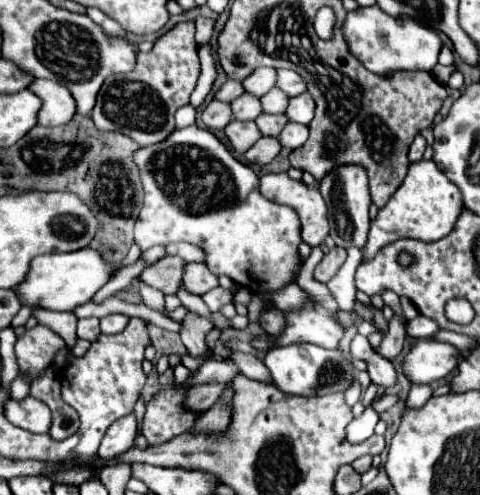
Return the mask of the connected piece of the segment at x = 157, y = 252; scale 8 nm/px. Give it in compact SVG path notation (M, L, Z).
M153 246L153 248L149 248L141 254L141 260L145 260L147 264L153 264L153 262L161 260L163 256L165 256L165 248L163 246Z

